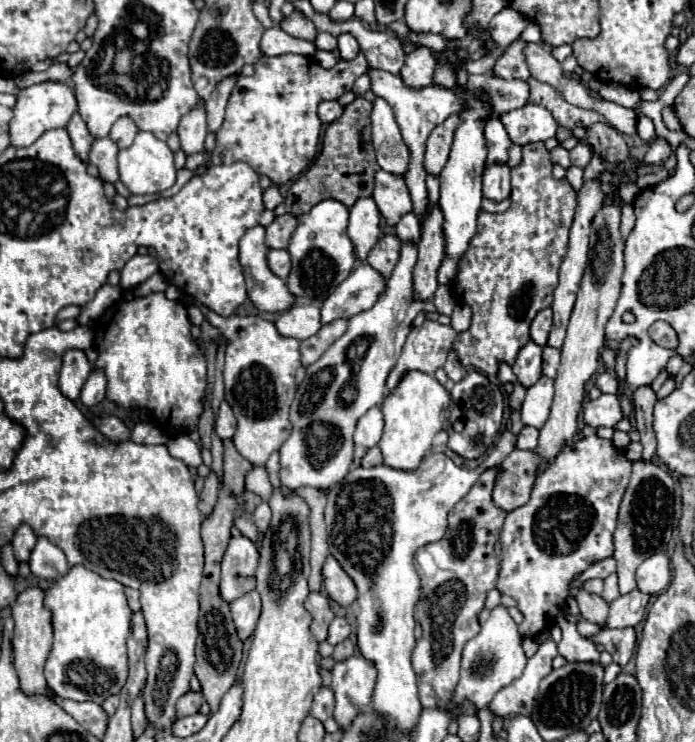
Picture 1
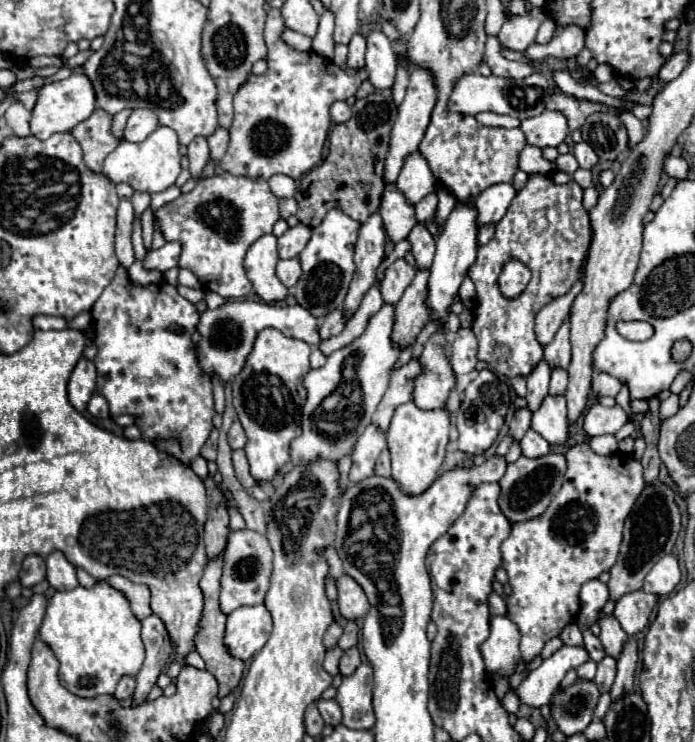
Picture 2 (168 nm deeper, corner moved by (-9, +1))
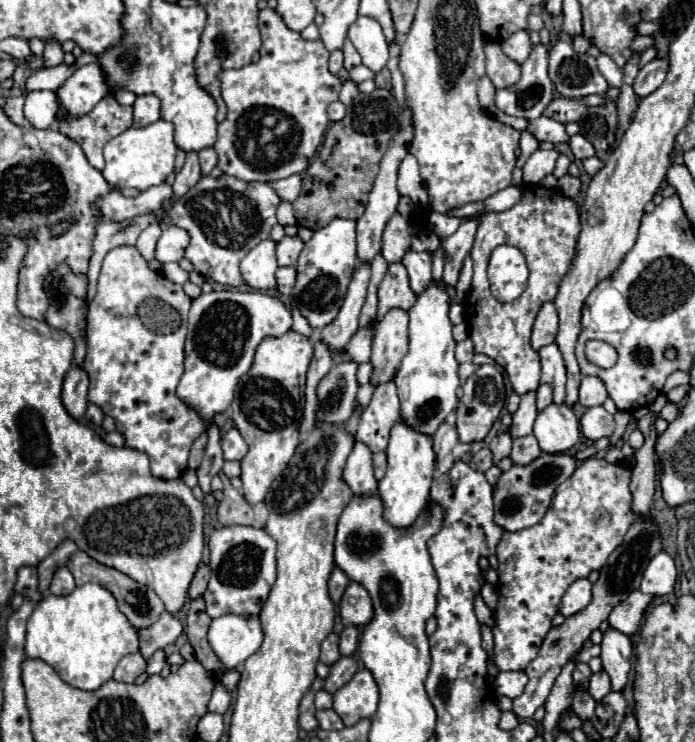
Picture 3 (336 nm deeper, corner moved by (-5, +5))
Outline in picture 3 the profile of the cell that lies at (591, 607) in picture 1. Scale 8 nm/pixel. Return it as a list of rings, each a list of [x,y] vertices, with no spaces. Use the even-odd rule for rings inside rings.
[[[611,629],[603,635],[601,643],[601,661],[603,669],[611,679],[611,689],[613,691],[623,691],[629,679],[631,671],[631,655],[633,655],[633,645],[627,635],[619,633],[617,629]]]

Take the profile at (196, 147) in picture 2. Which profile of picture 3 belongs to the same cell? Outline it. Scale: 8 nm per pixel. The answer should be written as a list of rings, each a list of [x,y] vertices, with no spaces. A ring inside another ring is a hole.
[[[189,153],[187,159],[185,159],[183,169],[175,177],[175,183],[173,183],[173,199],[179,201],[191,187],[195,187],[195,183],[199,179],[201,179],[201,171],[199,171],[197,153]]]

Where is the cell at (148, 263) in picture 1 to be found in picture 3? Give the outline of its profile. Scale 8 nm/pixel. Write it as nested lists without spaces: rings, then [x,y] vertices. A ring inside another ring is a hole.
[[[165,225],[163,235],[157,243],[155,259],[159,259],[161,263],[181,261],[185,249],[187,249],[187,243],[189,243],[187,231],[183,231],[181,227],[175,227],[175,225]]]

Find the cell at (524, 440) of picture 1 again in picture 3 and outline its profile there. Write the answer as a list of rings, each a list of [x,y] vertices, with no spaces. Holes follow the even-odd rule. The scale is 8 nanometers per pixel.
[[[527,435],[527,437],[519,437],[513,441],[513,451],[509,457],[515,465],[527,465],[533,459],[537,459],[539,453],[541,453],[541,449],[539,449],[537,439],[533,435]]]

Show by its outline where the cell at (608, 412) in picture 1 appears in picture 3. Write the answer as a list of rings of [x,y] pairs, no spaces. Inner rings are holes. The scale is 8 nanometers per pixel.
[[[591,407],[581,417],[581,431],[591,441],[597,441],[601,437],[611,437],[615,431],[613,415],[609,415],[603,407]]]

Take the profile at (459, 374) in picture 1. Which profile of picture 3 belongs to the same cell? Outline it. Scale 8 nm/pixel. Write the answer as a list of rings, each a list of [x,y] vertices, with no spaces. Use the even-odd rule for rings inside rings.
[[[465,339],[465,341],[457,343],[457,361],[459,361],[459,363],[471,361],[473,355],[475,355],[475,351],[473,351],[473,343],[471,343],[471,339]]]

